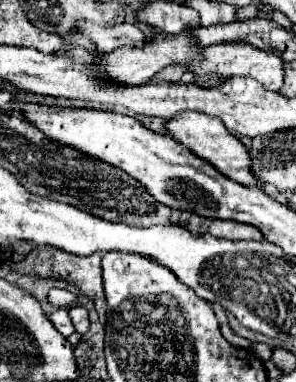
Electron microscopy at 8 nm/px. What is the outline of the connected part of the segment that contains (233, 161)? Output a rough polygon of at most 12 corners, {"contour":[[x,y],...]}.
{"contour":[[184,110],[164,130],[226,178],[260,186],[246,146],[216,118]]}

